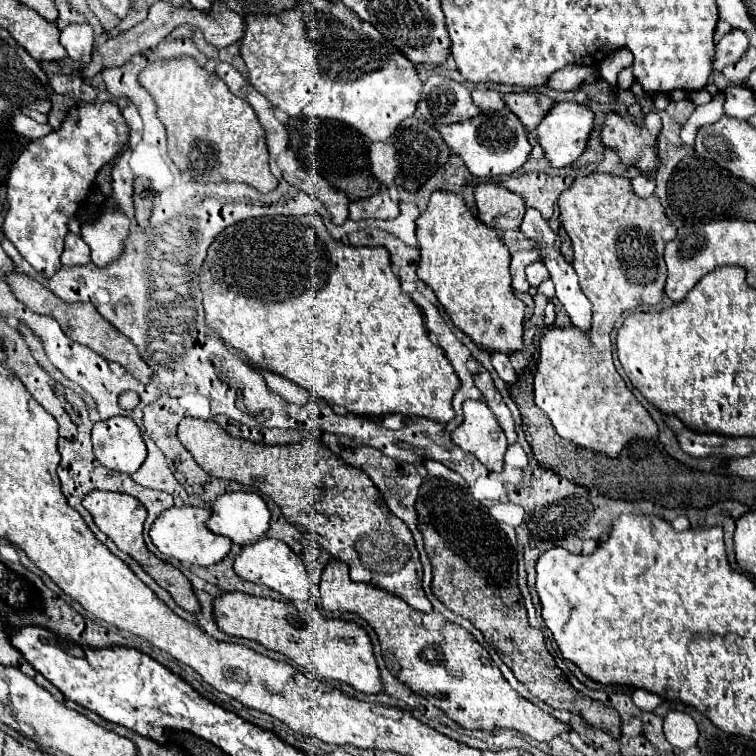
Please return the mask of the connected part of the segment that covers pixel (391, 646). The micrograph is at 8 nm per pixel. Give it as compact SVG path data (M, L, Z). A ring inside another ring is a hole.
M329 561L321 575L321 605L327 611L351 611L365 619L377 633L387 669L399 683L441 709L449 719L465 729L517 729L537 741L551 741L567 733L567 725L539 709L529 699L521 697L501 675L489 653L475 637L443 619L437 611L419 613L403 605L397 595L391 595L369 583L349 579L349 567L343 561Z

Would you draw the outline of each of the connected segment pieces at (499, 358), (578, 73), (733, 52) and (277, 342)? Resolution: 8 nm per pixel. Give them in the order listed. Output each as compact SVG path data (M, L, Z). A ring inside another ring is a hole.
M491 353L491 363L493 363L497 375L499 375L507 385L513 385L513 383L517 381L517 375L515 375L515 371L513 371L513 367L511 367L511 361L509 361L509 357L507 357L505 353Z
M563 67L557 73L553 73L547 81L547 87L555 89L555 91L575 91L579 89L579 85L583 83L585 77L593 75L593 67Z
M739 29L731 31L729 35L725 35L725 37L715 45L713 69L721 71L723 67L735 63L735 61L743 55L743 51L747 51L747 47L749 47L747 35L745 35L743 31L739 31Z
M319 213L305 215L305 217L275 215L275 217L245 219L221 231L211 243L207 257L203 261L201 293L203 293L205 323L211 335L217 335L225 345L239 351L249 365L285 377L287 381L307 389L315 399L323 399L329 405L337 405L347 409L349 413L367 415L367 417L399 413L403 417L425 417L439 423L449 423L455 417L451 409L451 399L453 399L453 393L459 389L459 379L455 379L455 371L451 371L451 365L447 363L447 359L443 359L443 353L439 351L439 347L431 343L419 307L413 303L413 299L407 293L401 291L399 279L391 271L391 261L387 251L380 246L353 246L335 241L325 229L323 217Z

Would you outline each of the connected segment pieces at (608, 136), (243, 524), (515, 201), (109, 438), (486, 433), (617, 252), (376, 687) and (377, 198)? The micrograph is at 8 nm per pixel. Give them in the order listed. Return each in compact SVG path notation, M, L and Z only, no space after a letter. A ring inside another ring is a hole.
M607 111L605 119L603 119L603 129L601 129L599 139L605 147L613 149L619 155L623 165L639 169L647 179L655 179L657 171L661 167L661 157L657 153L657 135L659 135L659 131L661 131L661 117L655 111L649 111L641 123L625 119L619 113Z
M227 491L219 495L211 505L211 517L207 529L229 537L237 545L253 543L265 537L271 513L267 503L257 493Z
M479 183L473 195L475 195L479 223L495 231L519 229L519 219L523 219L525 211L523 199L519 199L519 195L495 183Z
M119 415L95 423L91 441L97 461L119 473L135 473L147 455L141 431L129 417Z
M463 401L463 423L451 433L451 441L475 455L487 469L503 469L507 437L483 401Z
M591 173L585 177L575 177L573 185L559 197L561 223L573 243L573 269L579 275L579 287L591 301L593 320L590 339L580 339L580 330L571 325L548 331L539 345L539 363L535 371L533 395L539 409L551 419L555 431L569 439L573 445L583 447L593 453L605 453L607 457L617 457L621 449L631 439L657 439L659 429L651 419L647 409L633 397L625 381L617 373L611 359L611 339L609 333L615 321L639 305L657 305L663 299L663 287L667 277L667 267L663 261L665 245L675 239L675 225L665 215L657 195L639 199L631 191L631 183L625 177L615 177L607 173Z
M229 591L213 599L213 619L223 633L257 641L267 649L279 651L299 667L305 667L323 679L341 681L367 695L381 691L379 667L375 665L369 635L351 621L311 617L307 611L297 611L291 601L275 601L239 591Z
M379 191L367 199L357 199L349 203L349 219L391 219L399 215L399 205L391 201L387 191Z

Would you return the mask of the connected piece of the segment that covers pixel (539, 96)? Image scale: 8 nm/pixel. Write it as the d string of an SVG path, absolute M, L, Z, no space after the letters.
M505 93L503 101L509 107L509 111L519 117L523 127L527 127L527 131L535 131L539 119L543 119L547 107L551 107L553 103L543 93Z

